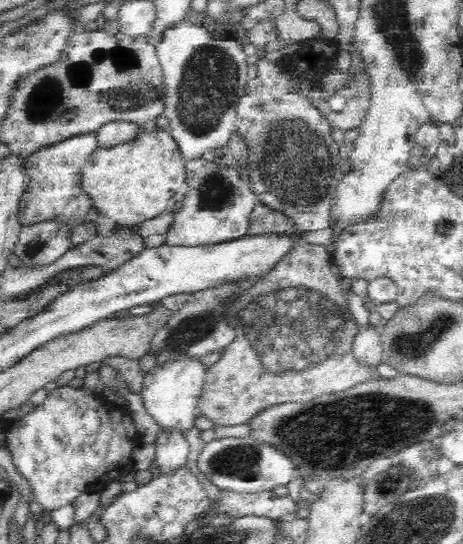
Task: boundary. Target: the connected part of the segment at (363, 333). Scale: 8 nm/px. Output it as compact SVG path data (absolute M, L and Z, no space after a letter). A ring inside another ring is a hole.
M369 323L358 326L352 338L351 355L364 366L382 363L383 349L380 345L379 329Z

